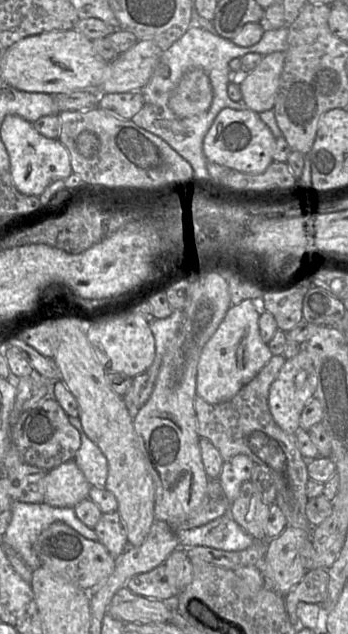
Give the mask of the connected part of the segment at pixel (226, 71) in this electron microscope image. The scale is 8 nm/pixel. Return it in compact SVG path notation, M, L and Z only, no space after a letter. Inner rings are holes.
M204 22L204 24L205 26L192 25L179 40L163 51L156 69L141 89L144 96L144 105L131 119L140 128L163 139L184 158L192 166L194 178L209 177L207 171L208 161L203 153L203 140L218 113L224 108L247 109L242 100L232 101L228 97L229 85L236 84L236 79L245 75L231 71L230 61L248 53L266 55L272 52L286 51L289 34L289 27L286 26L268 29L265 30L256 44L242 47L233 43L232 40L223 38L213 32L211 22ZM193 68L201 68L209 76L213 89L213 101L210 108L204 113L181 118L170 108L169 100L183 75Z

